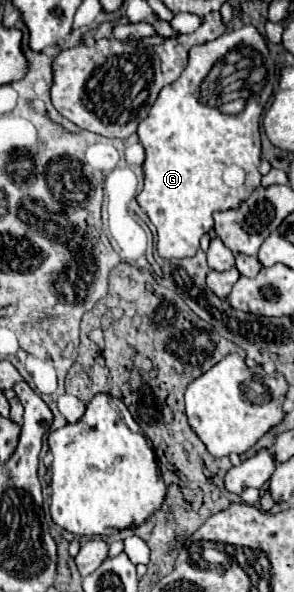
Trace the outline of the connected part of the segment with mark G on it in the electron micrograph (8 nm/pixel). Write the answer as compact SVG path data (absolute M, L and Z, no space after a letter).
M242 25L214 41L192 47L182 75L160 91L146 121L138 125L146 159L142 165L144 187L136 199L158 231L156 249L162 259L194 257L200 249L200 237L214 227L212 213L238 209L260 187L260 115L274 91L274 79L274 61L264 37L254 25Z

